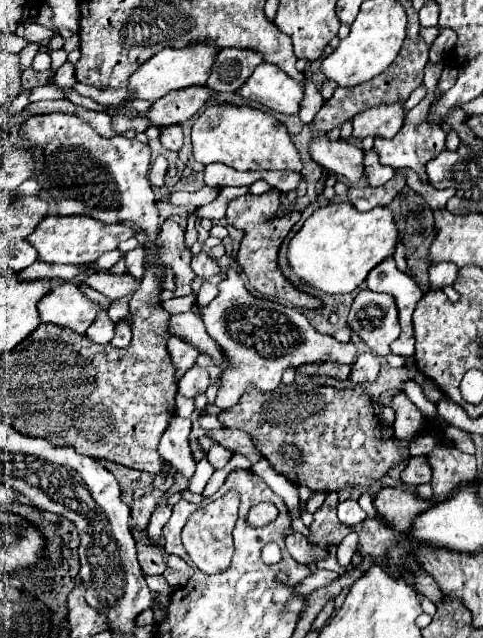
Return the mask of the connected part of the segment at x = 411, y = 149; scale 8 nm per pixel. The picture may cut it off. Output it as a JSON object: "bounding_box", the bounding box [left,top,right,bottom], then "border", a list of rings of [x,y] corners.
{"bounding_box":[374,62,446,183],"border":[[[442,62],[428,63],[426,65],[423,85],[427,89],[427,94],[424,99],[422,99],[414,109],[408,111],[402,129],[400,129],[392,139],[380,139],[380,137],[376,137],[376,141],[374,141],[374,149],[380,153],[380,163],[382,163],[382,165],[390,165],[392,169],[410,167],[410,169],[414,169],[414,171],[422,177],[424,183],[428,183],[426,173],[424,173],[426,161],[434,159],[436,155],[440,155],[440,153],[446,149],[446,131],[444,131],[444,127],[440,127],[440,125],[428,121],[430,106],[435,97],[436,84],[438,83],[443,69],[444,63]]]}

